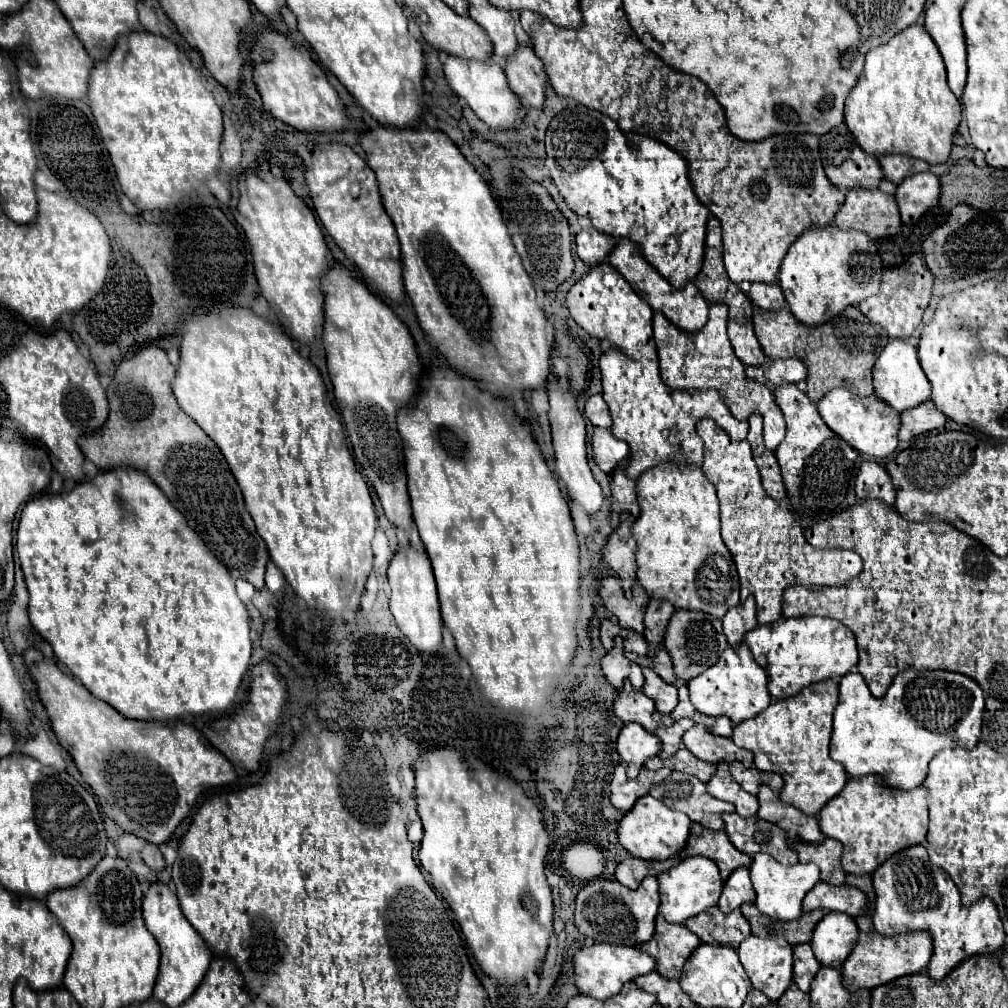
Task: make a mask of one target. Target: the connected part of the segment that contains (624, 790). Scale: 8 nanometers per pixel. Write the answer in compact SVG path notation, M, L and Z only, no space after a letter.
M623 762L617 764L611 780L611 804L621 812L629 812L637 802L637 798L647 794L655 784L653 772L649 772L647 768L643 768L635 780L627 778L625 770L627 770L627 764Z

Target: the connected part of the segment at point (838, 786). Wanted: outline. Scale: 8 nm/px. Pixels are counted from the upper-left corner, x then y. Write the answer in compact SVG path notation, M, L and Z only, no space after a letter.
M823 680L803 688L797 696L773 702L759 716L737 724L733 730L733 742L753 752L753 764L757 770L783 776L785 786L779 792L779 798L807 816L817 816L819 810L847 784L845 768L829 758L835 706L837 682Z

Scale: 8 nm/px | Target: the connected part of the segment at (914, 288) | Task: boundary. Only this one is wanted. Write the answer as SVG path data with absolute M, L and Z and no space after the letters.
M915 254L905 264L897 266L897 268L885 270L879 294L863 300L859 304L859 310L869 320L873 320L875 324L883 326L887 330L889 338L905 340L905 338L913 336L915 328L923 320L923 312L929 306L929 296L931 296L933 280L935 280L935 276L931 276L931 272L927 272L927 268L923 268L923 256Z

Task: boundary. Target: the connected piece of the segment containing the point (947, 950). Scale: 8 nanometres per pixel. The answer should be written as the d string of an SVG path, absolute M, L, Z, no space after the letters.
M911 846L901 850L897 856L883 862L873 872L873 888L875 888L875 912L873 912L873 928L881 936L897 936L905 932L931 932L933 940L933 956L927 966L927 976L933 980L943 980L955 966L975 954L995 954L1005 944L1005 930L997 908L991 898L983 898L973 906L963 906L959 898L959 890L953 880L941 868L935 868L927 856L925 846Z

